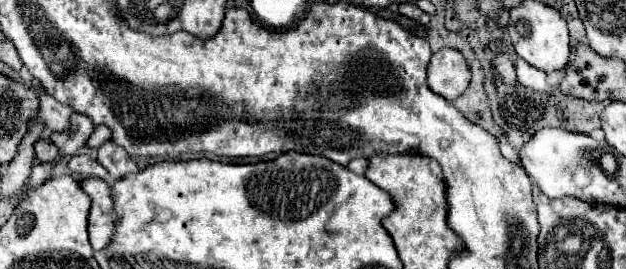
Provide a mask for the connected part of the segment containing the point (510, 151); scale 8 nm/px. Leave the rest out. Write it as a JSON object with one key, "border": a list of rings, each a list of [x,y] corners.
{"border":[[[499,137],[499,145],[501,145],[501,153],[509,159],[509,161],[513,161],[513,163],[517,163],[519,165],[519,155],[517,155],[517,149],[507,141],[507,139],[503,139],[503,137]]]}

